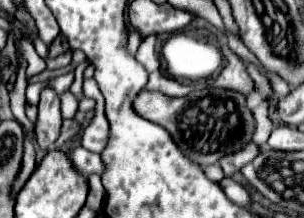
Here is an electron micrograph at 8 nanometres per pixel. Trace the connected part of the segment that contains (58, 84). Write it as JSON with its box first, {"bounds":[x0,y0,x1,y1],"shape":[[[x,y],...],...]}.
{"bounds":[49,72,73,94],"shape":[[[71,72],[71,74],[67,74],[67,76],[57,76],[57,78],[49,80],[49,86],[53,86],[53,90],[57,90],[57,92],[61,94],[61,92],[69,90],[71,82],[73,82],[73,72]]]}

